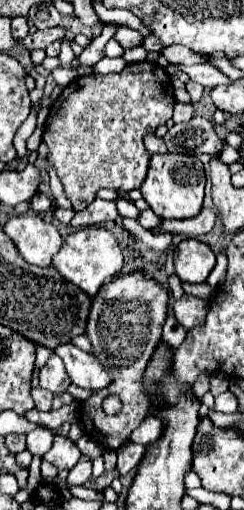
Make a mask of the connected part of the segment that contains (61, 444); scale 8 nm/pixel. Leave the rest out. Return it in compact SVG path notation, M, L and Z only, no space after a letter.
M54 436L54 444L52 448L42 456L46 462L54 464L58 470L70 470L78 464L80 460L80 450L78 446L70 440L70 438L64 438L64 436Z

